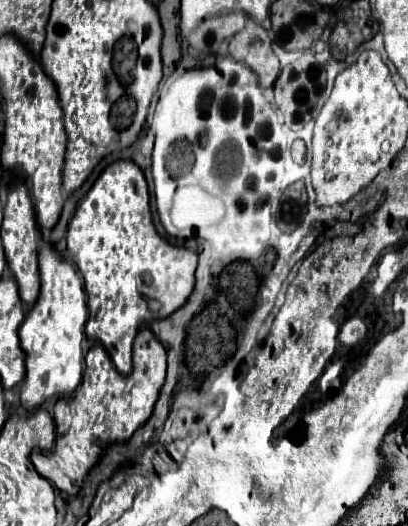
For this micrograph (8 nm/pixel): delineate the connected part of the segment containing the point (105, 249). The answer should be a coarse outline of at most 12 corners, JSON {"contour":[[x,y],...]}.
{"contour":[[108,165],[68,227],[84,333],[120,373],[194,291],[198,255],[152,223],[144,173]]}

